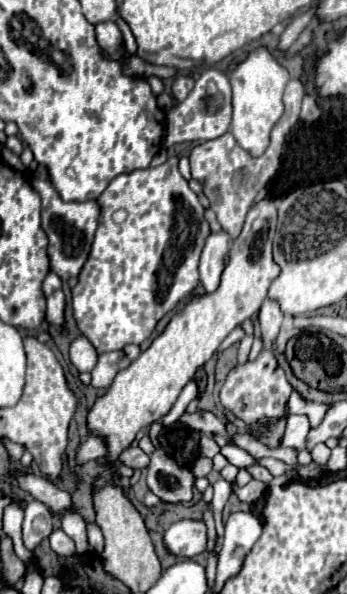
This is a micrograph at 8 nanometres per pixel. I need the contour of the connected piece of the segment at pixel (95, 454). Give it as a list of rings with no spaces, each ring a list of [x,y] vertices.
[[[90,436],[86,442],[82,442],[82,446],[76,452],[76,466],[82,466],[90,460],[98,460],[100,456],[104,456],[104,452],[106,452],[104,440],[98,436]]]

